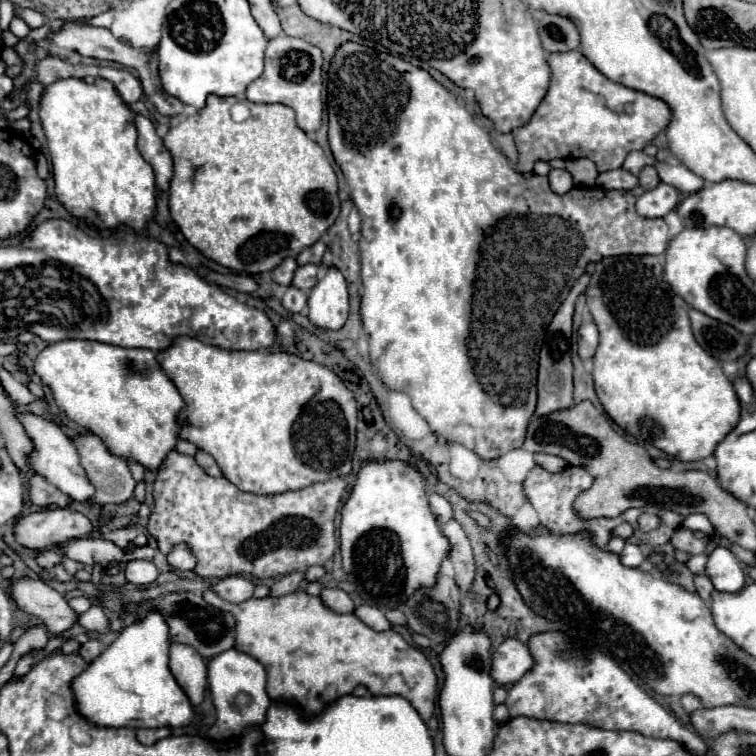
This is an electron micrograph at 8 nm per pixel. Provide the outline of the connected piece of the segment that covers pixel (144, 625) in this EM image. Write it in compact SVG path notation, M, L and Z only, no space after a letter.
M156 612L144 614L136 624L124 628L84 672L72 678L70 688L78 714L94 726L114 728L160 728L196 722L190 700L168 670L168 638L168 626Z

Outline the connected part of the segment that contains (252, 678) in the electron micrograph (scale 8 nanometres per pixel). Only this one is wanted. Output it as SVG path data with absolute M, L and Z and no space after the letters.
M232 648L232 650L226 650L218 656L214 656L207 666L208 689L212 694L214 708L216 708L216 724L210 730L210 738L216 738L216 740L230 738L234 734L240 734L246 726L250 726L250 722L252 724L266 722L266 712L270 708L270 698L266 694L266 670L256 658Z

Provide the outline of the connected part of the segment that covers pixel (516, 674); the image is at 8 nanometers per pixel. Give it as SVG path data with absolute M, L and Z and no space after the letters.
M506 638L492 654L490 676L500 686L508 686L518 682L532 668L532 664L532 656L524 642L516 638Z

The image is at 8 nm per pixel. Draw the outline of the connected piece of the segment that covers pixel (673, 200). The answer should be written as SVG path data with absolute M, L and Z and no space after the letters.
M660 182L656 188L646 190L638 200L636 200L636 210L644 218L662 218L670 210L676 208L680 196L678 190Z

